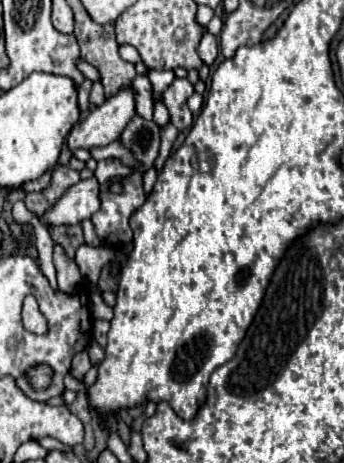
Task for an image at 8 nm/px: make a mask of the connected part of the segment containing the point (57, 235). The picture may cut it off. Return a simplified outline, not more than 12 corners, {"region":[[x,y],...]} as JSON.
{"region":[[80,225],[50,229],[68,257],[84,245]]}

